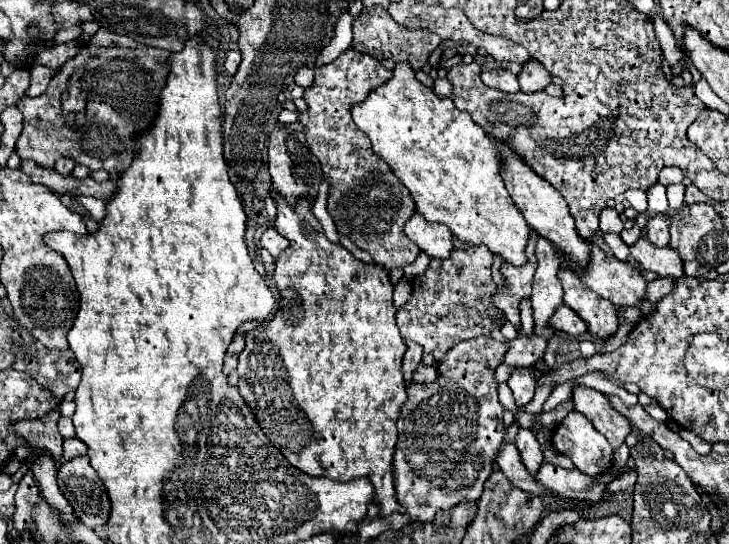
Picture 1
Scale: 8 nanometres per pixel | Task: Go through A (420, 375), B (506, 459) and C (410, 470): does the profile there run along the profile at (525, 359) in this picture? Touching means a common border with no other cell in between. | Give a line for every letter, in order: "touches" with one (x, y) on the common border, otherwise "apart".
A: apart
B: apart
C: touches (504, 352)

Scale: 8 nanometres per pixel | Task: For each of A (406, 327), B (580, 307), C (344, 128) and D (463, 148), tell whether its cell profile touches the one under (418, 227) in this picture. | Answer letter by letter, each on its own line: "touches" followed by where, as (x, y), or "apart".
A: touches (443, 258)
B: apart
C: touches (410, 238)
D: touches (435, 221)

